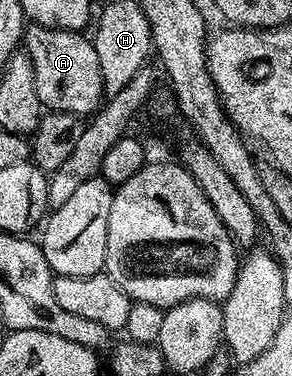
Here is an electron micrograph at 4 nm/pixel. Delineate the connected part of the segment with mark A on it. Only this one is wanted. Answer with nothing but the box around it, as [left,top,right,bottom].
[24,23,104,118]

